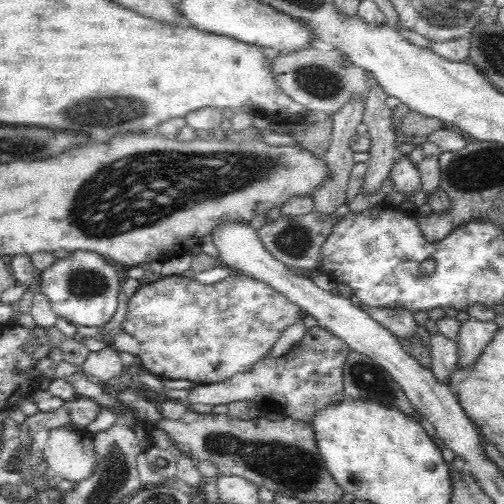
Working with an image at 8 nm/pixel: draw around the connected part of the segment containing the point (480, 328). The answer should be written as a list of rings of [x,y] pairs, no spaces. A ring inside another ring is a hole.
[[[470,317],[461,322],[457,332],[457,366],[459,368],[472,368],[475,360],[492,340],[498,326],[494,321],[477,320]]]

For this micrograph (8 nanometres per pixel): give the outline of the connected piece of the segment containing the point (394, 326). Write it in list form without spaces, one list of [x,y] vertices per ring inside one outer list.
[[[384,307],[364,308],[364,310],[381,325],[384,325],[394,336],[403,338],[413,338],[416,336],[414,312],[398,307],[396,309],[388,309]]]

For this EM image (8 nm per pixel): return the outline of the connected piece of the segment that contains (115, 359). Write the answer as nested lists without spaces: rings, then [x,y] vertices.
[[[110,345],[100,346],[98,349],[90,349],[89,355],[82,367],[82,372],[98,378],[102,383],[120,376],[123,366],[118,356],[118,351]]]

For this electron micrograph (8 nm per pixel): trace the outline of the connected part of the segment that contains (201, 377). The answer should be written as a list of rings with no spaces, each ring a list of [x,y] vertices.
[[[233,272],[213,285],[203,285],[184,275],[172,275],[140,285],[128,298],[127,313],[120,328],[139,342],[139,357],[143,368],[160,379],[188,380],[197,385],[217,384],[232,376],[248,372],[270,350],[283,330],[304,317],[304,312],[287,297],[267,284],[249,276]]]

